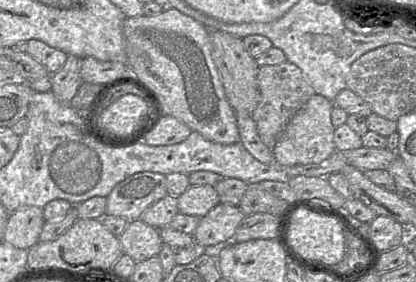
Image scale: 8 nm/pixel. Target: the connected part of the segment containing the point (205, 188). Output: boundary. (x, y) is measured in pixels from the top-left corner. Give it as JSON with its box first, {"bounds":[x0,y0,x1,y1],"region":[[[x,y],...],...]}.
{"bounds":[177,185,220,217],"region":[[[211,185],[190,186],[177,198],[178,213],[203,217],[220,203],[219,196]]]}

